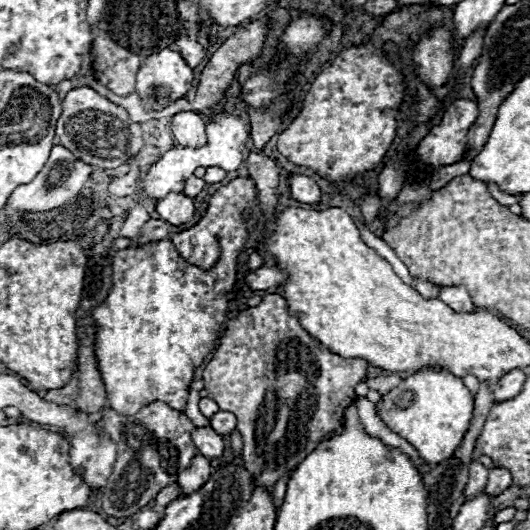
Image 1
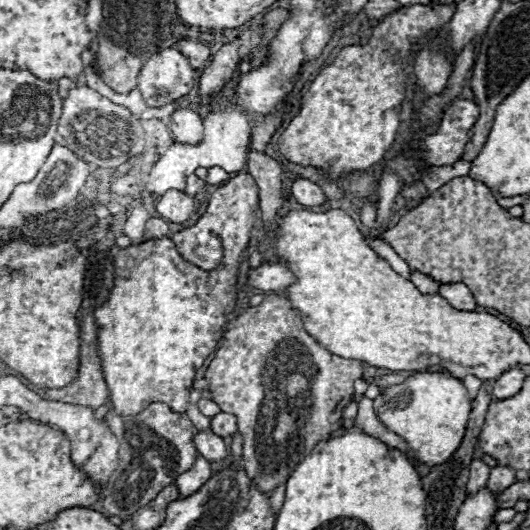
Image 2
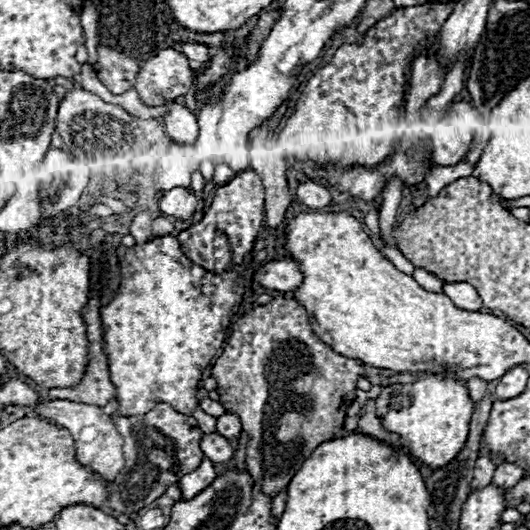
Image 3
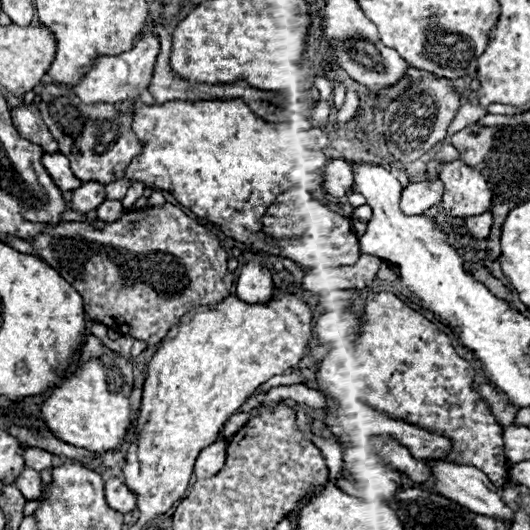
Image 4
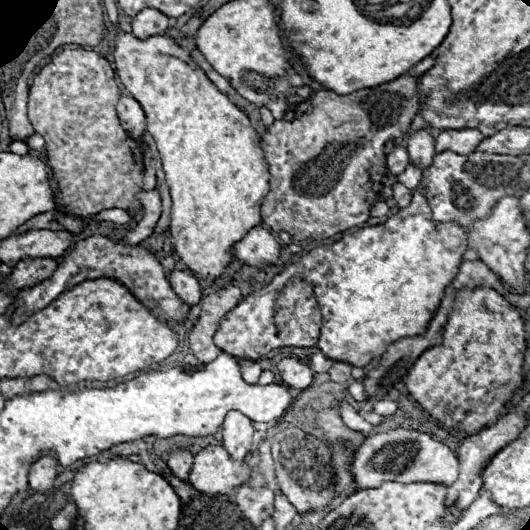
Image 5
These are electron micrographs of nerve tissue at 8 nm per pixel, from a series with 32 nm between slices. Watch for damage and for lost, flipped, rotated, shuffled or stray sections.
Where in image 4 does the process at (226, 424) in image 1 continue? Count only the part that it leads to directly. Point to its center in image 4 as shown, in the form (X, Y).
(109, 211)

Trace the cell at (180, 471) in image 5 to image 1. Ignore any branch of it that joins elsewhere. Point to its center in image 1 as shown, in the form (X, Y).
(192, 51)

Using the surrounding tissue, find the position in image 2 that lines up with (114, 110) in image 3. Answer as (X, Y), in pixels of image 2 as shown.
(118, 110)

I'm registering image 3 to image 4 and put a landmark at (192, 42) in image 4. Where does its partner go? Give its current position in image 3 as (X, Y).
(52, 367)

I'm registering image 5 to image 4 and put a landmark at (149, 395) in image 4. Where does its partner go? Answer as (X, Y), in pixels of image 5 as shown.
(219, 100)

